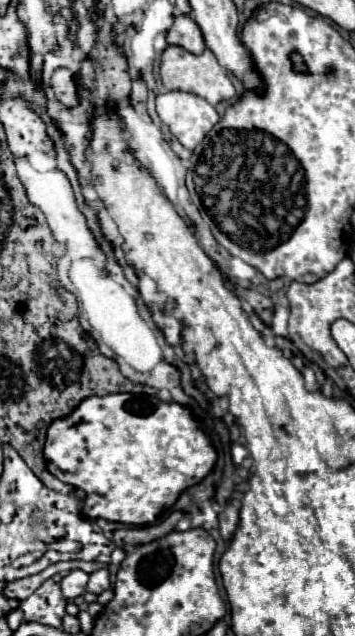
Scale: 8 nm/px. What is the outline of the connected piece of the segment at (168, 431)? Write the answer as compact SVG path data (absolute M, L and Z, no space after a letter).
M106 394L86 398L68 418L56 420L48 428L44 448L48 470L62 482L80 490L96 490L84 500L86 518L104 518L130 526L154 524L178 496L202 482L216 464L216 450L202 428L202 420L176 402L162 402L158 396Z

